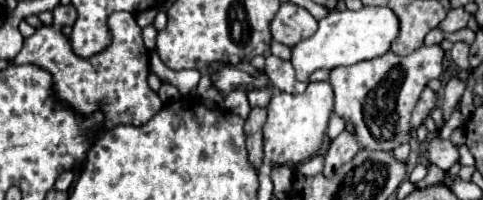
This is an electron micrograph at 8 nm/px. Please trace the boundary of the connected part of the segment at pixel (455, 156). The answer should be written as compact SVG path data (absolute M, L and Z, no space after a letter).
M434 135L434 139L430 139L424 145L424 153L428 155L430 163L442 167L444 171L448 171L454 163L460 161L458 145L454 145L452 141L442 141L442 139L438 139L438 135Z

